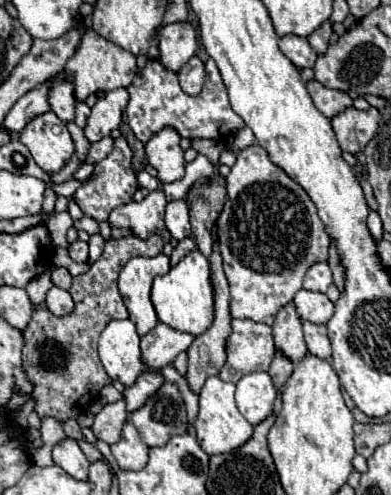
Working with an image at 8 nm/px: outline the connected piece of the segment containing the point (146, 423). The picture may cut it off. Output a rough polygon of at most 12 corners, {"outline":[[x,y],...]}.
{"outline":[[173,382],[131,412],[147,446],[189,432],[187,410]]}

